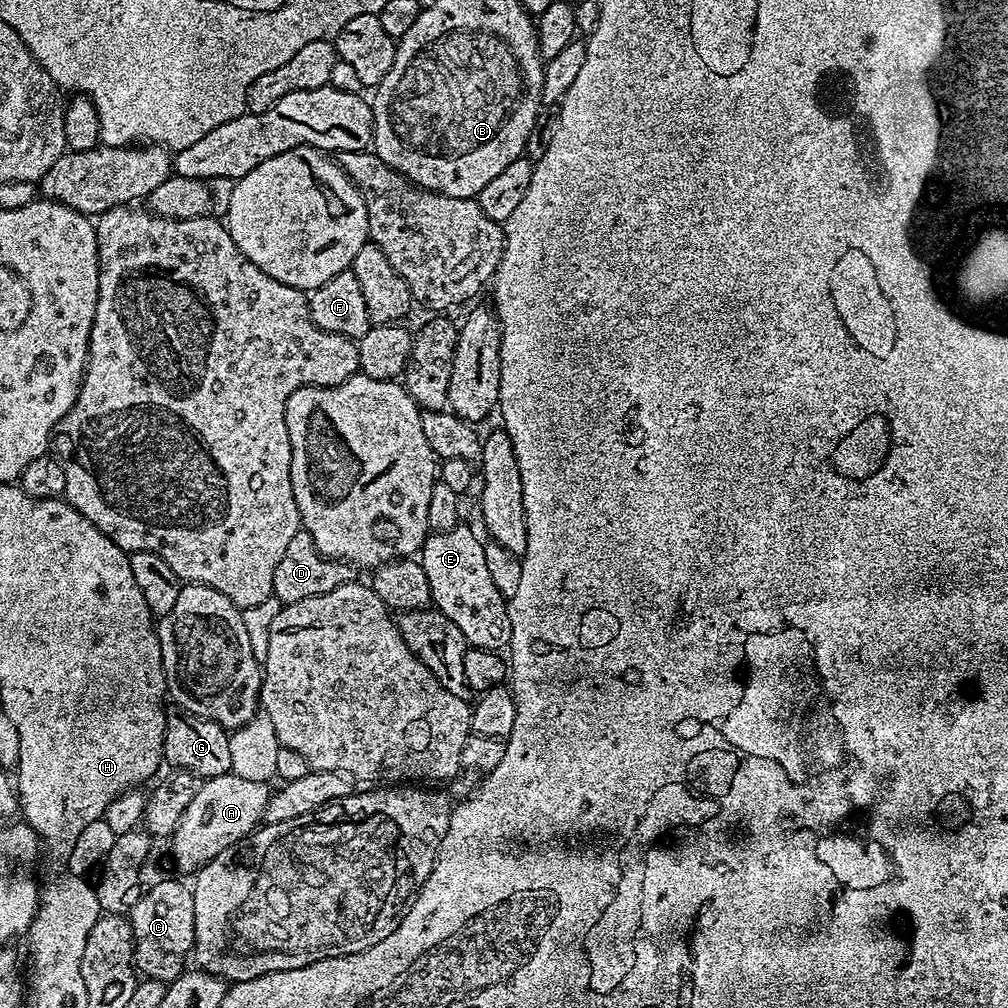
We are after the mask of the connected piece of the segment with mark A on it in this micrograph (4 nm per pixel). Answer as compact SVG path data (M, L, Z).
M227 772L221 776L207 777L201 783L186 814L170 837L172 860L184 872L195 874L206 862L218 858L222 850L234 846L251 836L264 820L270 788L267 783L252 783Z

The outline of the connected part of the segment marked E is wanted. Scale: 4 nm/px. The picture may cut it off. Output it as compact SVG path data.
M457 526L445 532L432 532L424 539L424 546L418 553L418 559L422 570L426 570L426 582L430 582L432 604L436 611L446 614L446 618L450 618L450 622L454 622L454 626L462 630L466 642L471 647L500 652L507 649L510 642L510 614L507 599L499 593L493 579L490 578L484 545L485 541L479 540L470 529Z

